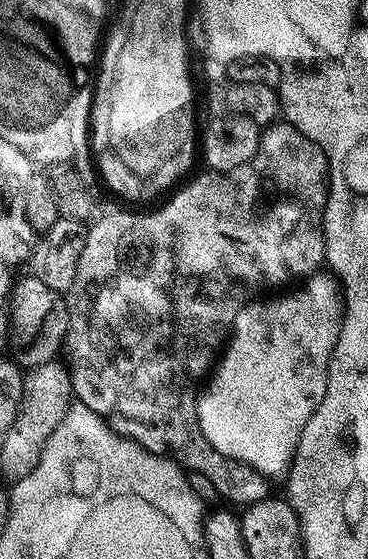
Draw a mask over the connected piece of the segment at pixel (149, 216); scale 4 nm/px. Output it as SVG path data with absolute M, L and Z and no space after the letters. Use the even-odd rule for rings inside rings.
M287 121L273 122L269 126L268 132L270 132L270 141L266 137L259 139L258 154L254 158L251 156L249 159L243 160L242 164L237 165L230 173L203 172L203 177L198 177L191 185L184 186L167 205L162 205L159 209L152 210L151 213L114 213L111 217L102 218L99 216L86 230L84 252L80 255L80 267L76 271L76 279L72 283L69 293L64 297L66 303L64 357L66 353L65 360L68 362L70 370L73 396L84 407L88 407L90 410L96 411L96 415L106 418L111 430L121 430L123 428L121 425L134 425L134 430L128 433L128 437L135 446L144 447L153 453L161 453L171 462L181 465L186 473L201 473L213 484L223 502L231 501L231 503L226 503L231 506L240 505L239 507L254 505L257 501L269 498L272 493L270 491L271 482L264 474L257 473L252 467L234 461L231 457L220 455L220 451L216 451L212 447L212 443L208 443L198 422L200 386L207 374L211 372L216 358L221 354L228 340L227 330L233 326L238 312L251 304L257 298L254 297L257 293L262 293L265 289L272 288L273 285L286 285L289 281L296 280L297 277L309 279L316 272L315 266L312 267L310 264L313 261L320 261L320 263L326 261L326 233L322 230L322 216L326 210L326 204L322 202L322 197L327 197L329 193L329 165L326 153L302 132L296 131ZM278 161L282 161L282 185L286 185L286 189L290 189L290 193L294 193L294 181L290 181L290 177L294 177L294 169L302 169L302 173L306 173L306 193L310 193L310 189L314 189L314 193L322 193L322 197L272 197L274 189L276 189L274 165L278 165Z

